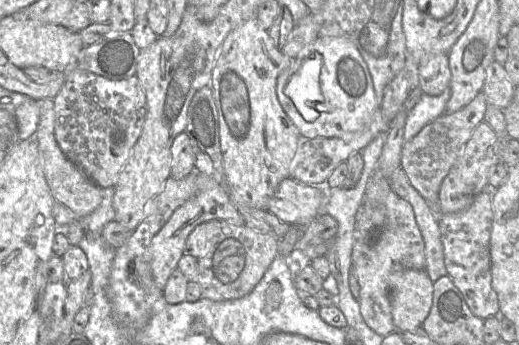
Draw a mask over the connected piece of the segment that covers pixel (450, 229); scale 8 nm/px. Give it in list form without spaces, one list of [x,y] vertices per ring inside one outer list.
[[[490,189],[479,193],[465,211],[439,215],[440,236],[448,276],[462,293],[470,311],[484,320],[500,314],[498,297],[492,287],[490,253],[492,222]]]

